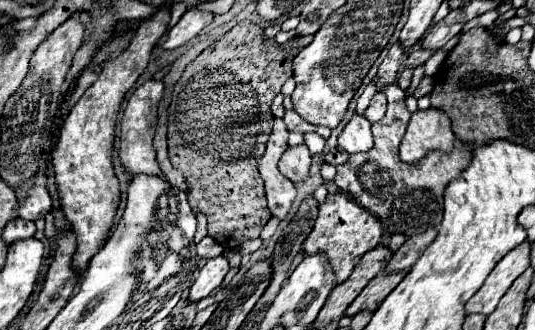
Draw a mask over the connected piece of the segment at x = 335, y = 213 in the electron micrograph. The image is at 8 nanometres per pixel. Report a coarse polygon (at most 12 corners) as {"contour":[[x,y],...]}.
{"contour":[[346,194],[320,204],[302,252],[324,252],[336,284],[380,244],[374,214]]}

